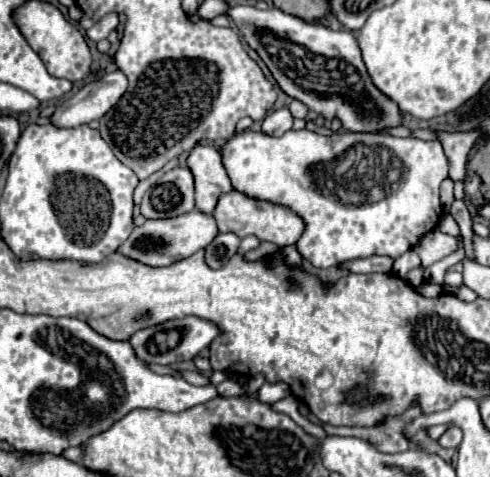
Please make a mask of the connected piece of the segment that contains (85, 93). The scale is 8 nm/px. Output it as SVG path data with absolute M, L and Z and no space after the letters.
M113 71L87 83L73 97L65 99L51 115L57 127L79 127L101 119L127 91L127 77L121 71Z

